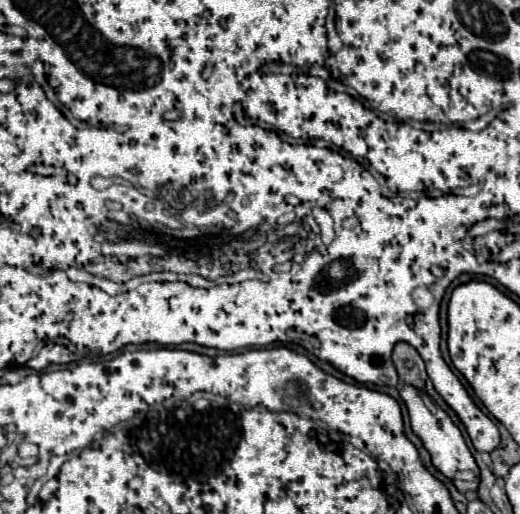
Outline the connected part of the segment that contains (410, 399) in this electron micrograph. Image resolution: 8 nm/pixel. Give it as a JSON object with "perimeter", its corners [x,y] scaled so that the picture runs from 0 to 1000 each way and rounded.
{"perimeter":[[[775,751],[771,774],[787,798],[790,833],[810,852],[813,868],[825,875],[837,911],[844,918],[852,918],[860,930],[871,926],[871,942],[879,946],[883,957],[917,957],[917,949],[921,949],[921,907],[917,907],[902,868],[894,864],[887,837],[871,825],[871,817],[860,805],[833,805],[833,802],[825,802],[825,794],[813,794],[813,778],[806,778],[806,770],[798,763],[802,763],[798,755]]]}

